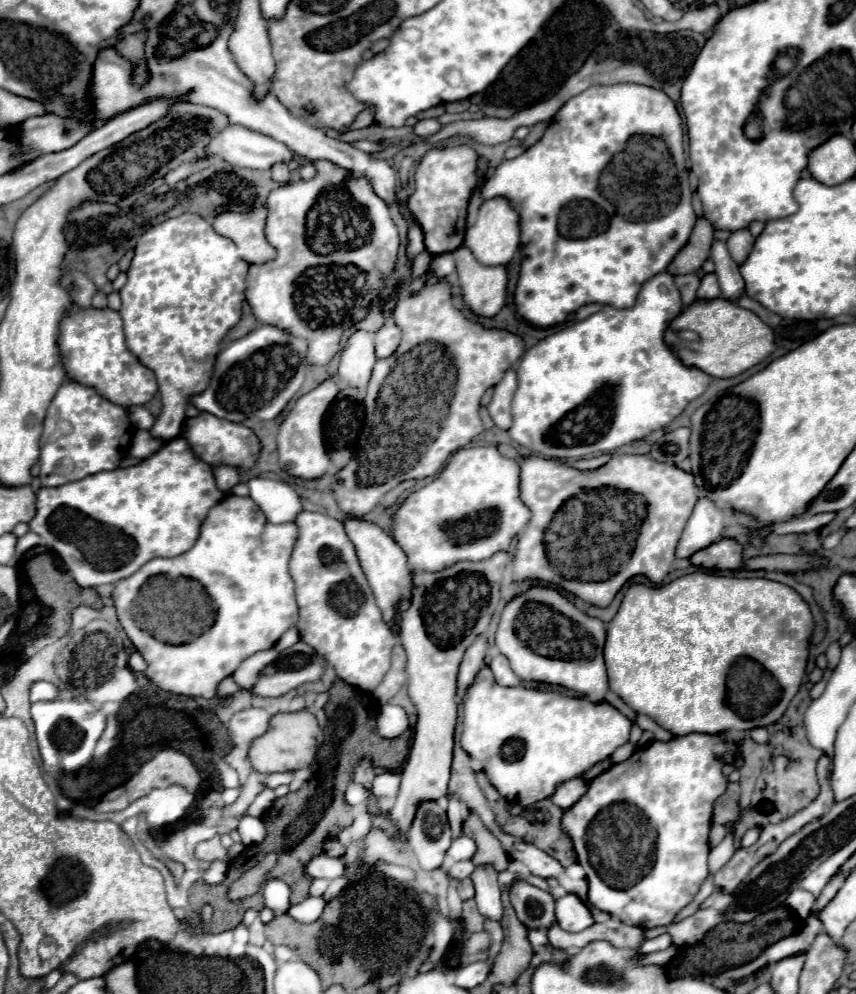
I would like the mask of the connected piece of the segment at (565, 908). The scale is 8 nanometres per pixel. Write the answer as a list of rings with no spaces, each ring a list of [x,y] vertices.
[[[564,895],[556,901],[556,923],[564,931],[582,931],[594,923],[588,907],[580,901],[578,895]]]

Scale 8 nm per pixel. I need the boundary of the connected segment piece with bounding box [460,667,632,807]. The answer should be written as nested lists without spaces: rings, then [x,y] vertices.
[[[484,667],[464,697],[462,749],[482,759],[490,783],[506,799],[530,807],[552,795],[560,781],[582,775],[588,767],[610,757],[630,737],[632,721],[608,703],[570,697],[534,687],[502,687]]]

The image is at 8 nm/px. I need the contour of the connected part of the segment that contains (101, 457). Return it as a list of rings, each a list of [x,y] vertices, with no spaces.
[[[72,379],[62,383],[48,407],[44,435],[41,436],[39,464],[42,485],[58,487],[120,467],[120,461],[128,453],[132,435],[134,427],[124,407],[98,395],[94,387],[86,387]]]

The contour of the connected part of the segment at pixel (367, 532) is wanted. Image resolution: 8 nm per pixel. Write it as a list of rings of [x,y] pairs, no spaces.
[[[346,517],[344,519],[344,529],[346,529],[346,535],[350,537],[350,541],[356,547],[360,567],[362,567],[362,571],[364,571],[370,587],[372,587],[376,603],[378,603],[386,623],[396,633],[398,629],[394,625],[394,605],[402,603],[402,609],[406,609],[408,603],[410,603],[410,595],[412,595],[412,571],[410,571],[410,567],[406,563],[406,555],[384,529],[380,529],[378,525],[370,523],[366,519]]]

